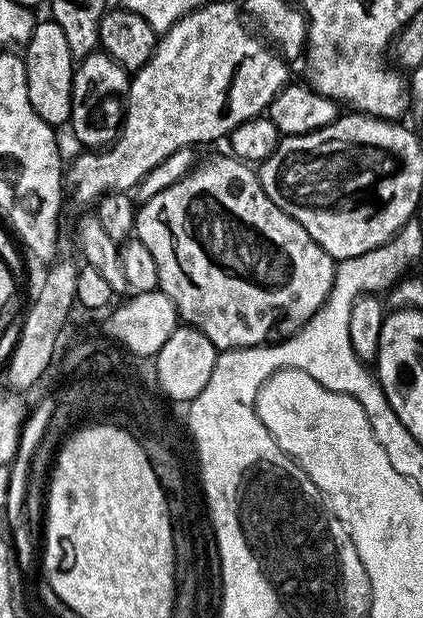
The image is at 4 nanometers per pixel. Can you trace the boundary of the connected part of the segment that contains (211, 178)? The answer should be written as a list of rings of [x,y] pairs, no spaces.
[[[224,157],[209,158],[206,162],[204,159],[193,167],[192,172],[183,176],[183,180],[171,184],[171,188],[163,188],[163,192],[159,192],[159,196],[151,196],[151,200],[140,203],[135,227],[136,238],[143,244],[147,244],[151,257],[155,260],[155,268],[159,268],[159,289],[167,295],[171,304],[175,304],[178,319],[184,325],[193,326],[199,332],[203,332],[203,336],[207,336],[207,340],[211,340],[211,344],[215,344],[218,352],[260,346],[270,340],[288,338],[294,330],[304,326],[307,320],[311,320],[311,316],[315,316],[315,312],[319,312],[321,305],[329,299],[335,269],[335,259],[327,252],[323,252],[323,248],[319,248],[319,244],[315,244],[315,240],[311,240],[311,236],[307,236],[303,224],[299,224],[291,216],[287,216],[287,212],[283,212],[277,207],[269,199],[267,192],[263,192],[258,171],[252,165],[240,162],[238,158]]]

